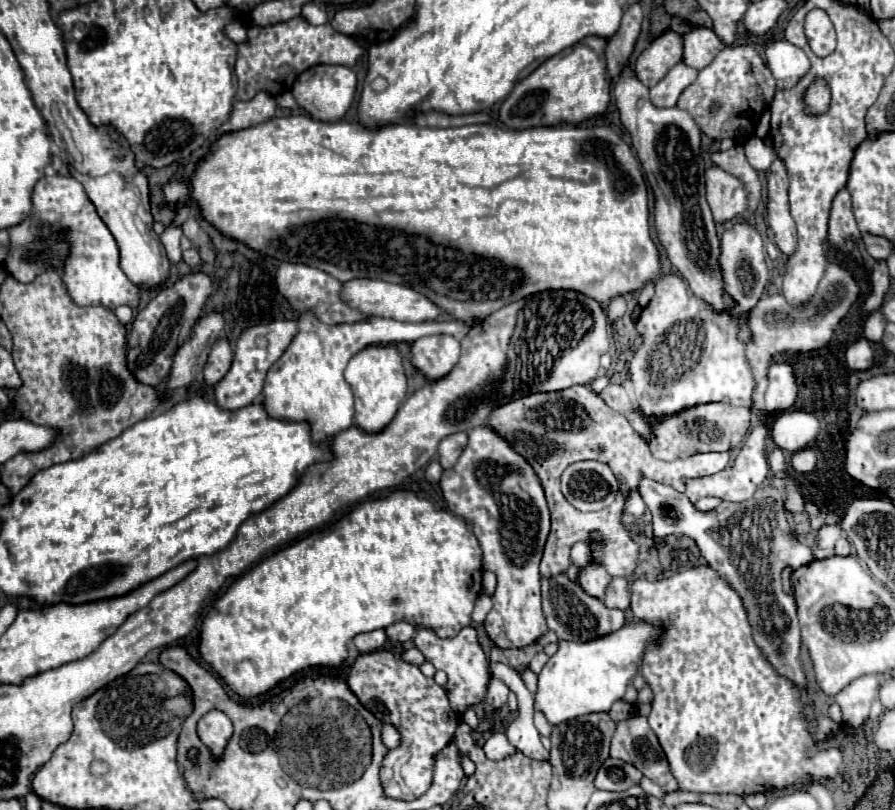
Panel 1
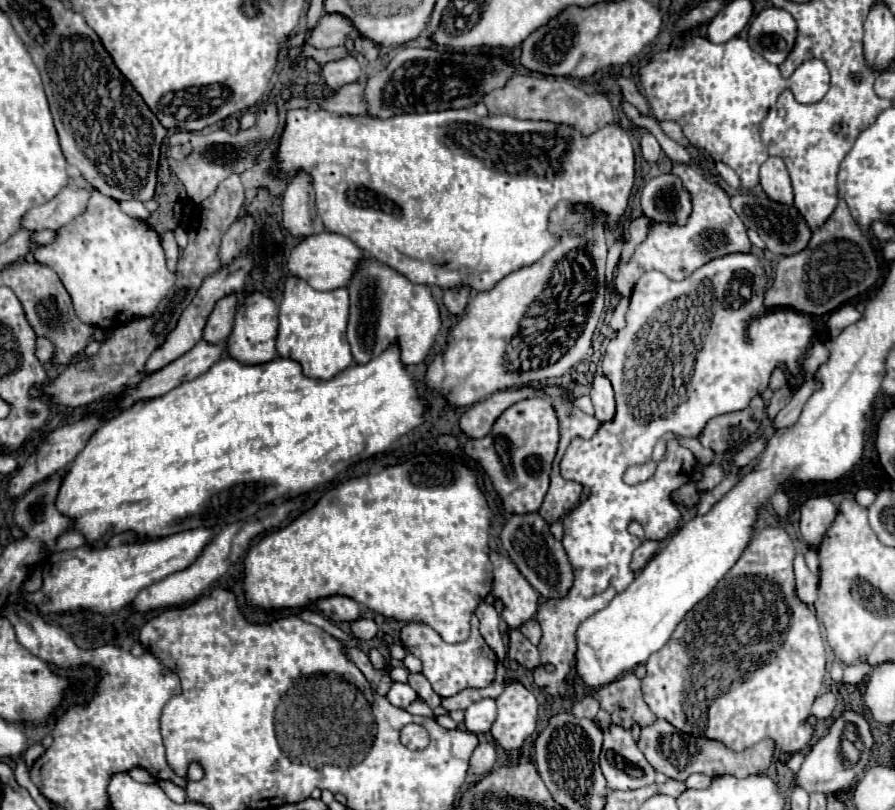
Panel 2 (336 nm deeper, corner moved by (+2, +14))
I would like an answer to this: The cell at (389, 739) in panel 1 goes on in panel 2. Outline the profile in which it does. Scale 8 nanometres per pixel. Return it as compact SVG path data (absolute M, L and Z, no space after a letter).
M393 683L391 691L387 693L389 701L395 705L395 707L401 707L401 709L407 709L415 699L417 699L417 693L409 687L409 685L403 685L403 683Z

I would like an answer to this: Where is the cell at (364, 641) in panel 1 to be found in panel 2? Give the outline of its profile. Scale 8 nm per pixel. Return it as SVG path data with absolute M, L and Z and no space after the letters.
M327 597L317 603L317 607L335 623L353 623L361 617L359 605L349 597Z

